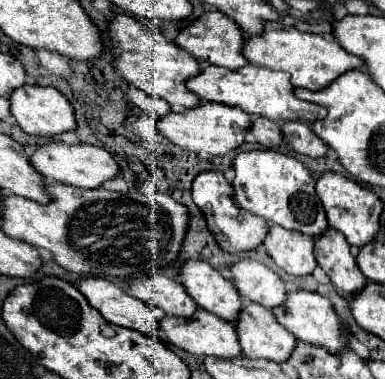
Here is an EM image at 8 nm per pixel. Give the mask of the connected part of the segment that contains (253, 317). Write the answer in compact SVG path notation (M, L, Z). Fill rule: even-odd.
M245 303L239 321L235 323L239 343L243 355L249 359L271 359L271 361L287 361L297 339L289 333L269 309L261 309L261 305Z

